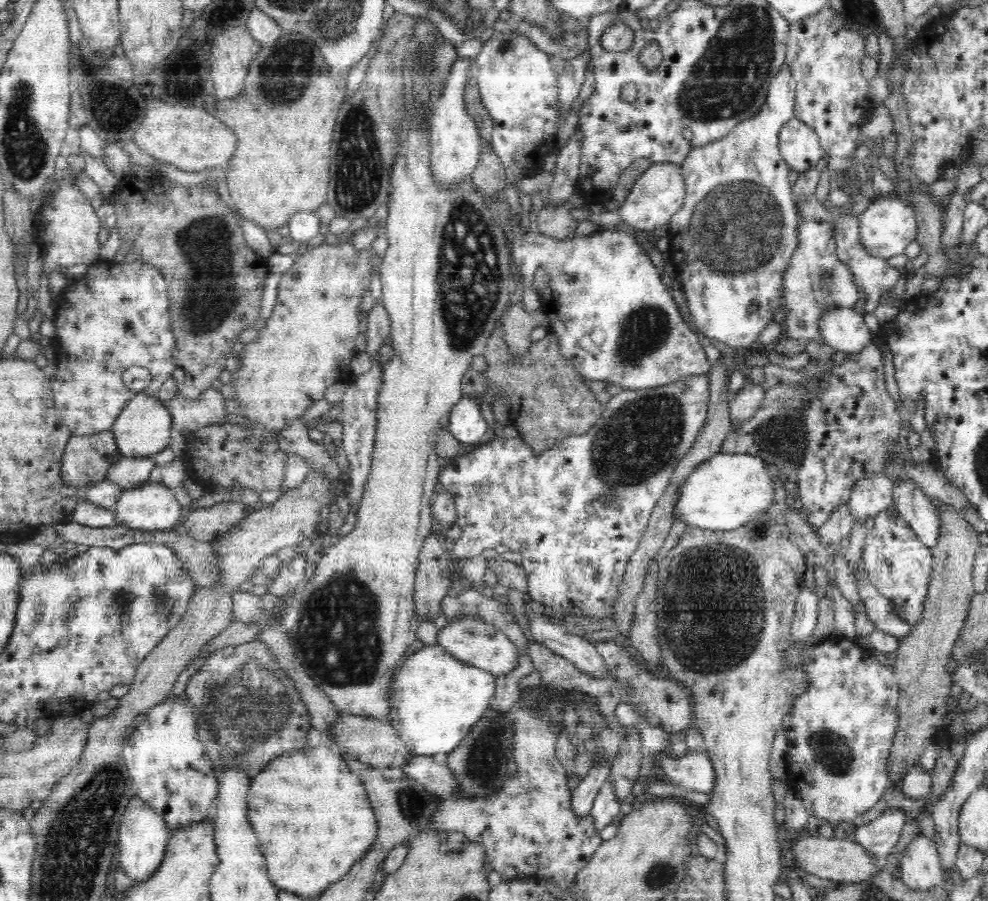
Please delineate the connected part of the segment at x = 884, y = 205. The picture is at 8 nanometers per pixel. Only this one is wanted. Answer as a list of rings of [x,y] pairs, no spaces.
[[[891,196],[873,200],[870,206],[858,216],[862,248],[881,259],[892,258],[892,256],[904,253],[906,246],[914,242],[918,234],[918,223],[915,216],[914,208],[908,204],[906,198]]]

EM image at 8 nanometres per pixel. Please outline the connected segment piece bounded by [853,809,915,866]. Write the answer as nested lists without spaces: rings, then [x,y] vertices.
[[[888,809],[874,822],[856,826],[853,840],[877,860],[877,866],[886,866],[901,836],[904,823],[914,818],[913,814],[902,809]]]

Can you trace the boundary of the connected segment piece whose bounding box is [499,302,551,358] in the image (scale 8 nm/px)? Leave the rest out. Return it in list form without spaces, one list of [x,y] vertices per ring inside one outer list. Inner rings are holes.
[[[521,302],[510,305],[499,323],[504,332],[504,341],[509,346],[511,354],[525,355],[532,344],[532,330],[542,327],[551,332],[548,318],[541,312],[528,312]]]

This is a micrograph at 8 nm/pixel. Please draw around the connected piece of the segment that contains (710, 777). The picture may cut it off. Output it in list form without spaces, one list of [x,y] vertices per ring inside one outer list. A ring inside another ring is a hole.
[[[686,750],[682,758],[672,758],[668,754],[662,754],[656,757],[656,766],[658,770],[665,774],[673,785],[679,785],[685,789],[693,790],[696,793],[710,795],[716,783],[716,774],[712,761],[706,752],[702,750]]]

